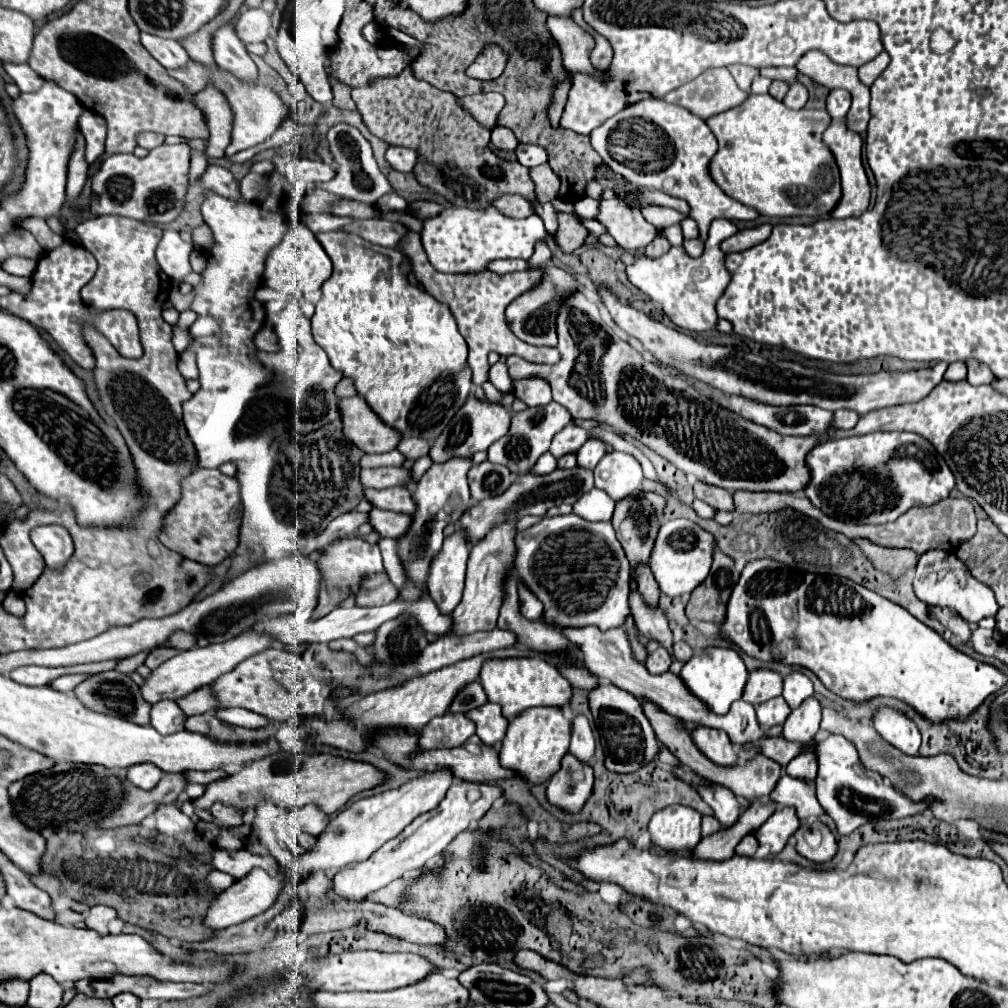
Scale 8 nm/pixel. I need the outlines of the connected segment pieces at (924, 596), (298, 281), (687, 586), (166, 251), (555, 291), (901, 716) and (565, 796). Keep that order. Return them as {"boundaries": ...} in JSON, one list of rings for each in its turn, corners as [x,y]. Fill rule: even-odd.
{"boundaries":[[[[928,550],[920,556],[914,574],[914,592],[928,606],[942,606],[956,610],[966,622],[978,622],[986,616],[996,616],[998,612],[994,592],[986,584],[980,584],[968,572],[968,568],[964,568],[964,562],[960,562],[956,554],[950,550]]],[[[308,226],[304,230],[288,232],[282,242],[268,254],[266,260],[266,270],[264,270],[264,284],[282,290],[286,294],[294,292],[316,292],[320,290],[322,282],[326,282],[332,274],[332,262],[328,254],[324,252],[322,244],[316,240],[316,236],[310,232]]],[[[676,518],[676,520],[662,524],[654,550],[652,550],[652,562],[650,562],[650,570],[652,570],[660,590],[666,596],[690,594],[708,576],[710,566],[712,566],[714,548],[716,548],[716,538],[710,532],[696,526],[692,520]]],[[[176,230],[164,232],[164,236],[158,244],[158,250],[156,250],[156,260],[162,271],[173,280],[174,286],[179,286],[192,272],[192,266],[188,260],[190,252],[192,252],[192,246],[186,244]]],[[[538,246],[534,256],[528,260],[528,270],[538,270],[542,272],[542,278],[536,282],[536,286],[532,286],[528,292],[524,292],[522,296],[518,296],[514,302],[510,302],[510,306],[506,308],[506,320],[512,328],[512,332],[532,344],[532,346],[556,346],[558,338],[556,338],[556,314],[560,310],[560,306],[576,292],[580,292],[580,284],[578,280],[556,268],[552,262],[552,252],[548,246]]],[[[880,706],[874,710],[874,730],[894,748],[904,754],[916,756],[920,748],[920,730],[918,726],[902,712],[890,706]]],[[[570,752],[562,758],[562,764],[560,764],[560,772],[556,772],[550,782],[548,782],[548,788],[546,788],[546,796],[552,804],[568,810],[568,812],[578,812],[586,798],[592,794],[592,782],[594,782],[594,776],[592,776],[592,768],[588,762],[582,762],[578,760],[576,756],[572,756]],[[574,770],[582,770],[584,772],[584,780],[578,784],[578,782],[572,782],[570,774]]]]}

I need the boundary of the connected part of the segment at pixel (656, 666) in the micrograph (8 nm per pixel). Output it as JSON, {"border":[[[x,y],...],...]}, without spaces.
{"border":[[[654,646],[650,652],[648,652],[648,658],[646,658],[646,668],[650,674],[662,674],[668,670],[668,666],[672,664],[672,658],[670,654],[660,648],[660,646]]]}

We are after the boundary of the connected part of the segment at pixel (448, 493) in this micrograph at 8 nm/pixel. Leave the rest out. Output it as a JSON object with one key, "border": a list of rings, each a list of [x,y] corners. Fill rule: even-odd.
{"border":[[[450,458],[442,464],[432,464],[428,472],[418,480],[414,496],[416,496],[416,516],[412,528],[408,530],[408,536],[402,536],[398,540],[400,544],[400,558],[408,570],[410,584],[400,592],[406,600],[418,600],[420,588],[426,584],[428,574],[428,562],[432,562],[432,556],[440,550],[440,544],[444,540],[444,526],[450,522],[460,520],[460,516],[470,508],[470,490],[468,490],[468,470],[472,468],[472,458]]]}

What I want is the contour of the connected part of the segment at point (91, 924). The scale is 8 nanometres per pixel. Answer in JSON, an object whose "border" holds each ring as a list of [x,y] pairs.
{"border":[[[96,904],[86,912],[86,926],[100,932],[100,934],[108,934],[106,926],[118,918],[118,912],[106,904]]]}

